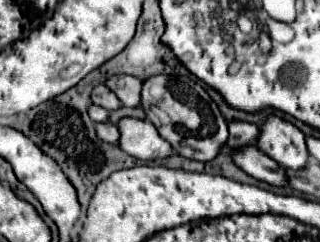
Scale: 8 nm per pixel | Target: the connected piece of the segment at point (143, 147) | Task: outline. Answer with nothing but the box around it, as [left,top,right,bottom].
[120,119,174,161]

